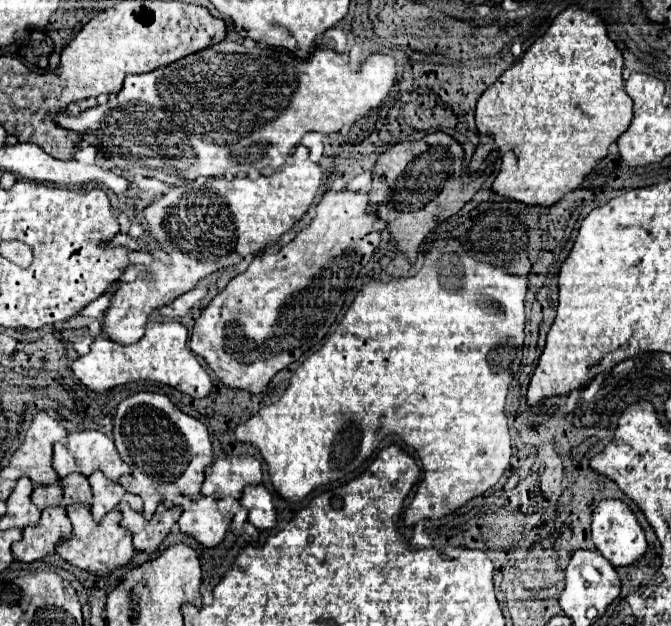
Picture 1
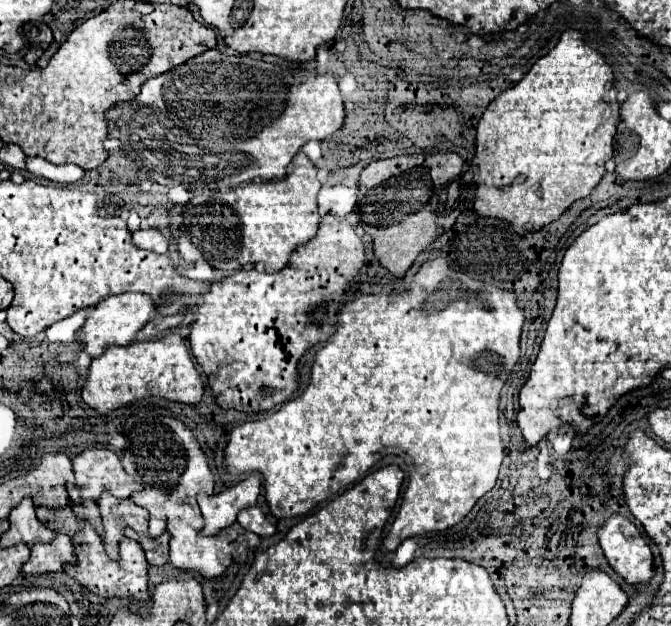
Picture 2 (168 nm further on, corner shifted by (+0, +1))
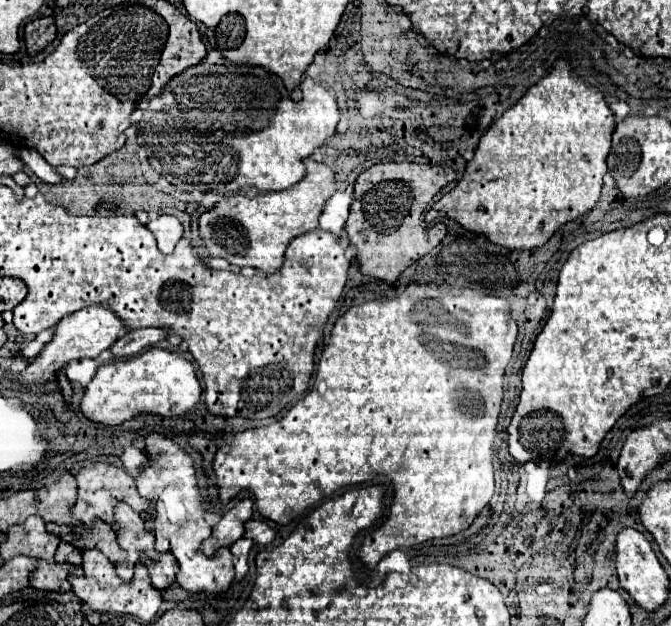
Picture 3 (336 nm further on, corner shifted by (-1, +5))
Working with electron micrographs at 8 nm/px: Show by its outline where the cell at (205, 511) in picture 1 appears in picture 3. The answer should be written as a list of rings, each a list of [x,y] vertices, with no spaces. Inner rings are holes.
[[[221,547],[213,557],[207,557],[201,551],[185,553],[177,559],[177,583],[191,593],[223,593],[231,585],[233,571],[233,555],[229,547]]]

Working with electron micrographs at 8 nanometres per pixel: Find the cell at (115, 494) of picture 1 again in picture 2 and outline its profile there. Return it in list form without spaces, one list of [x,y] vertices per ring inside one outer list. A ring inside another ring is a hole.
[[[102,495],[100,499],[102,523],[104,523],[104,547],[110,559],[118,559],[118,545],[124,537],[124,529],[132,527],[138,535],[148,535],[148,511],[138,507],[132,499],[116,499]]]

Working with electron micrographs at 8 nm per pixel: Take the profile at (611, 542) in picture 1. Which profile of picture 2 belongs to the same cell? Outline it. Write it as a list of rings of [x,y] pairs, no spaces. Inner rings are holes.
[[[612,515],[604,527],[600,527],[598,531],[598,539],[600,539],[600,547],[610,563],[610,567],[628,583],[628,585],[640,585],[640,583],[648,583],[654,577],[654,565],[652,565],[652,551],[648,547],[648,543],[644,541],[644,537],[640,535],[640,531],[636,529],[636,525],[626,519],[624,515]]]

